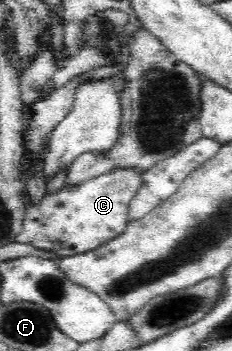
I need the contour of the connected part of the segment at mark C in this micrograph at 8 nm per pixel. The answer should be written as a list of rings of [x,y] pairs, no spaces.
[[[115,168],[109,174],[93,178],[77,188],[63,188],[56,194],[46,194],[43,204],[37,208],[30,206],[27,198],[29,210],[27,210],[27,218],[23,224],[23,232],[17,236],[17,241],[31,245],[37,250],[50,252],[52,256],[57,256],[59,259],[98,249],[125,230],[129,222],[128,204],[137,194],[141,181],[140,175],[135,171]]]

